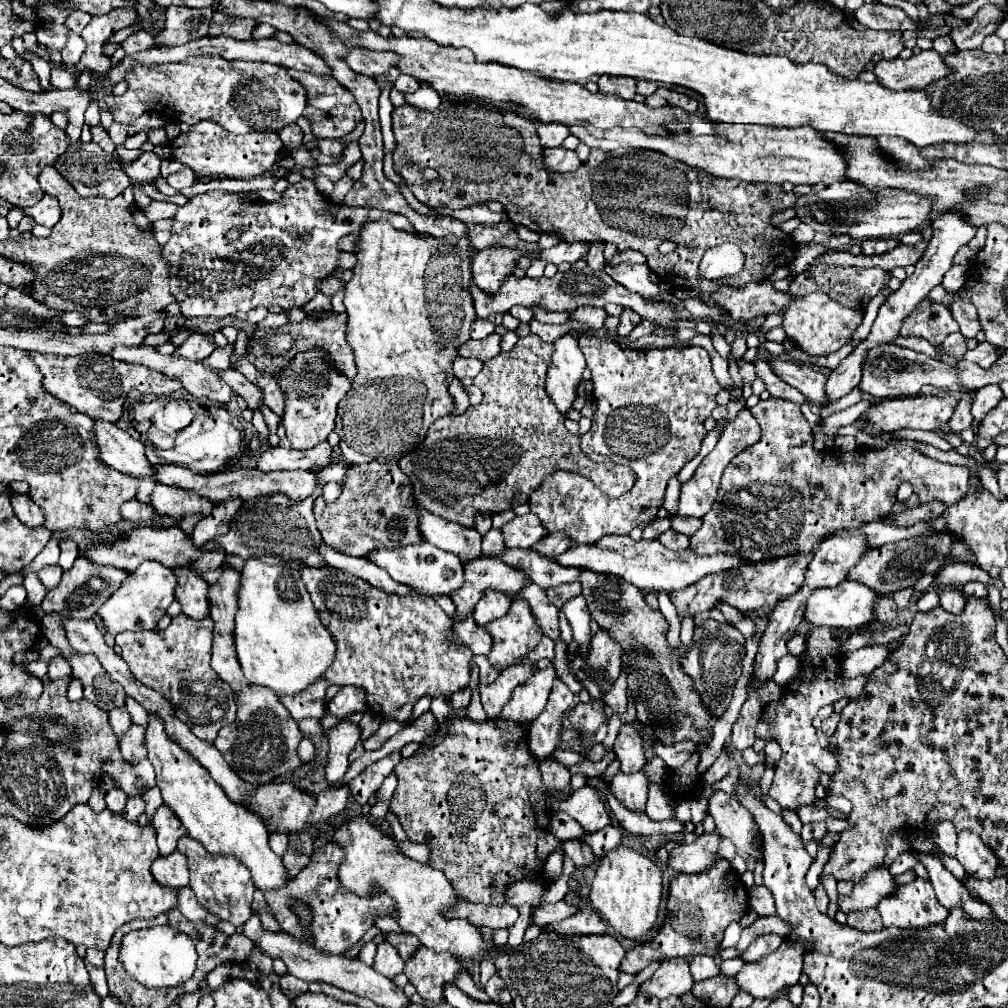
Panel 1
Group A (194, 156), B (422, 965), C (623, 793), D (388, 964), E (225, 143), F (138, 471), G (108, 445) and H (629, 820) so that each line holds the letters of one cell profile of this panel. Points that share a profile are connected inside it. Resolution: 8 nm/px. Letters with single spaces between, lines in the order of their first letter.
A E
B
C
D
F G
H

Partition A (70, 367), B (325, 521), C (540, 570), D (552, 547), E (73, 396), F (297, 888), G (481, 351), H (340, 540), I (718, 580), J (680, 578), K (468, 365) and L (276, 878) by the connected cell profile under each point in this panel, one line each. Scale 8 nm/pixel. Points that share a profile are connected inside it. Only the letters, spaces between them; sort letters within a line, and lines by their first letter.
A E
B H
C
D
F
G
I
J
K
L

